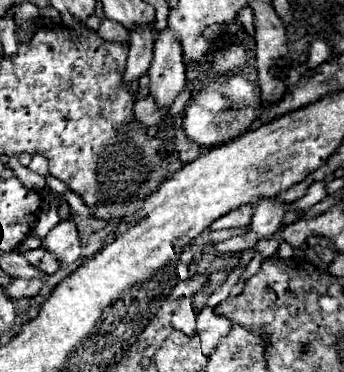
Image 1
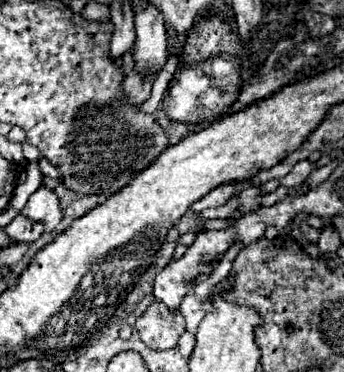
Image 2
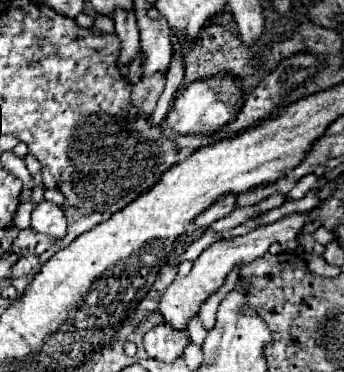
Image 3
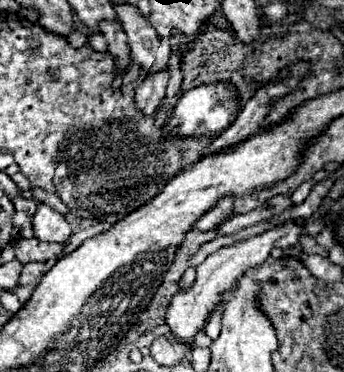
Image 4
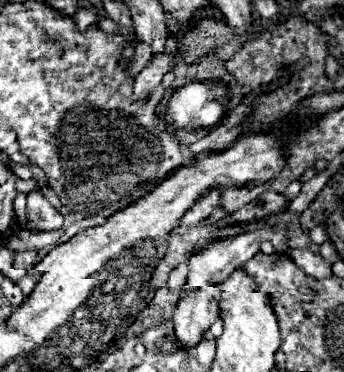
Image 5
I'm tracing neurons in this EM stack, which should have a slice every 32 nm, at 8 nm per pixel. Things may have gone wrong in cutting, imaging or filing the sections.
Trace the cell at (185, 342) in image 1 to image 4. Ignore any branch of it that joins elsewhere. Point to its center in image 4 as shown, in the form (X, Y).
(166, 351)

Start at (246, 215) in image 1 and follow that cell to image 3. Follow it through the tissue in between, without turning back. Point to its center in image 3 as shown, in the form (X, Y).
(223, 206)

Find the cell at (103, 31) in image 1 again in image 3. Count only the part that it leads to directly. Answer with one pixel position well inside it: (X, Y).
(104, 24)

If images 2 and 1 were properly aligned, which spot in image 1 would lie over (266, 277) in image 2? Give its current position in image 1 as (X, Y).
(281, 298)

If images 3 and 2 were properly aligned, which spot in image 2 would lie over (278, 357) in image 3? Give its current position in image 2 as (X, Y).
(273, 343)

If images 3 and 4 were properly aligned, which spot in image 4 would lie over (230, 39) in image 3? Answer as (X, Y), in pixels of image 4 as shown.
(228, 44)

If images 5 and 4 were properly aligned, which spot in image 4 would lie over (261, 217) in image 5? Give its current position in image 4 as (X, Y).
(270, 221)

